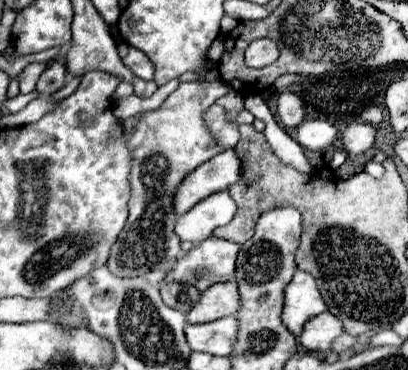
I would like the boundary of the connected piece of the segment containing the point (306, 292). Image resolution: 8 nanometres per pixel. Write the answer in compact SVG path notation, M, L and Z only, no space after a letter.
M296 271L294 279L286 287L286 299L284 299L284 325L300 337L302 327L312 317L326 311L326 303L316 287L316 279L306 271Z

